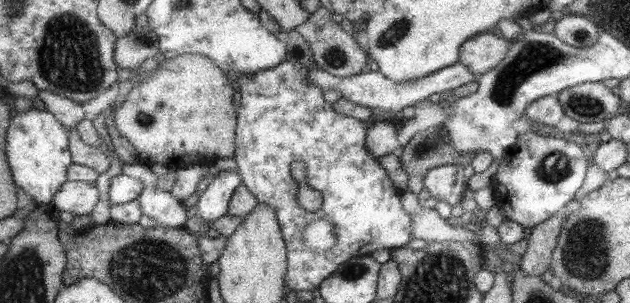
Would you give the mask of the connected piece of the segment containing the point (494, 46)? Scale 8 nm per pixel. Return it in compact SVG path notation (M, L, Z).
M483 31L469 37L459 47L458 61L466 66L472 75L487 74L507 54L508 45L496 31Z

